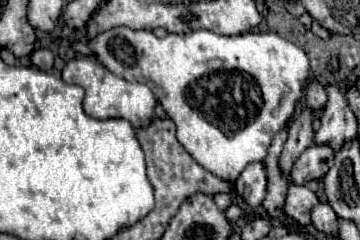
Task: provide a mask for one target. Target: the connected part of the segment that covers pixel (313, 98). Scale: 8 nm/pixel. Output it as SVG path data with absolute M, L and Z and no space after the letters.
M310 81L308 87L306 87L306 105L310 109L320 109L324 107L324 103L328 101L328 95L326 95L326 87L318 81Z

